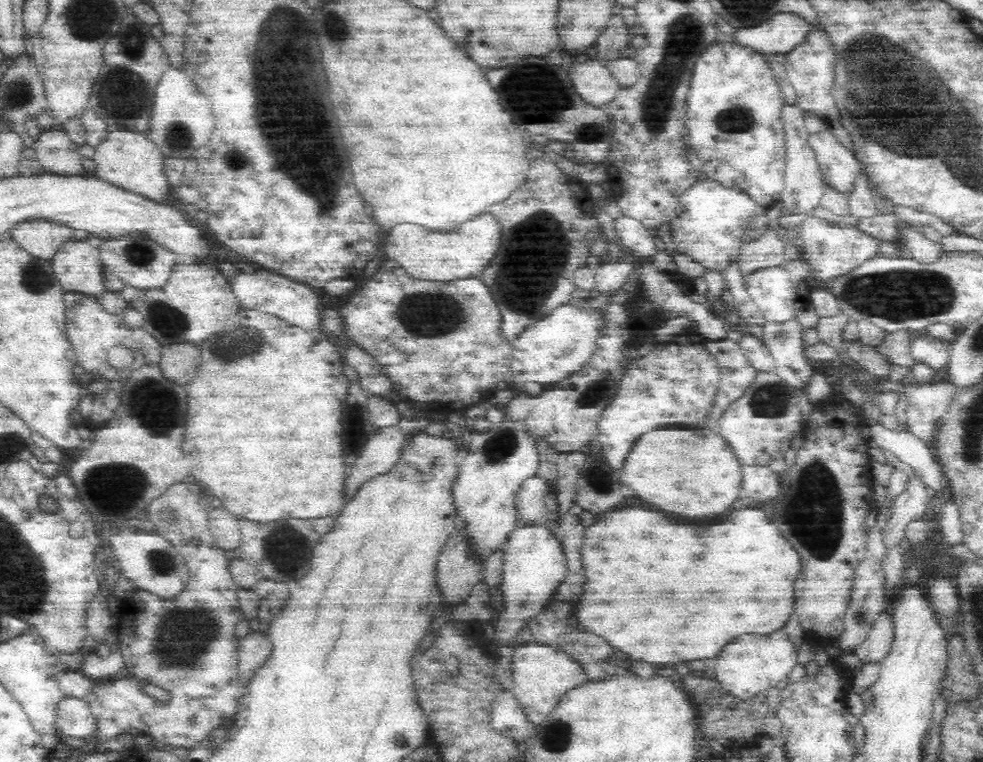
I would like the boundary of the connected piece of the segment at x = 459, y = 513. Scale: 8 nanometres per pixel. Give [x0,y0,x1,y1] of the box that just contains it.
[450,416,538,572]

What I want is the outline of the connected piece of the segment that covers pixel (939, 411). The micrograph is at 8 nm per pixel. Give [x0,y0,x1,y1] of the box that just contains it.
[902,370,959,446]

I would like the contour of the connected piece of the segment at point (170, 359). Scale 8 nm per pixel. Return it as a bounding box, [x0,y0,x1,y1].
[161,341,200,382]

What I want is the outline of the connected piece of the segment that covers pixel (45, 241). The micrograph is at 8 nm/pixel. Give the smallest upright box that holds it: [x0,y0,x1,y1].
[10,216,74,259]

